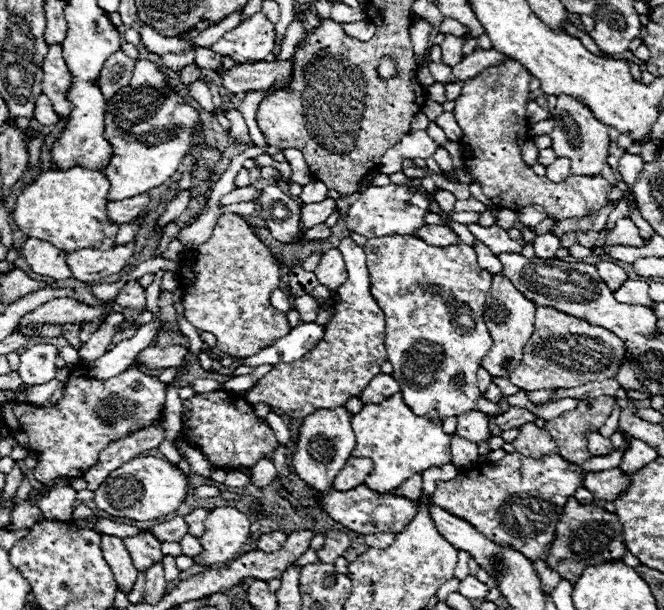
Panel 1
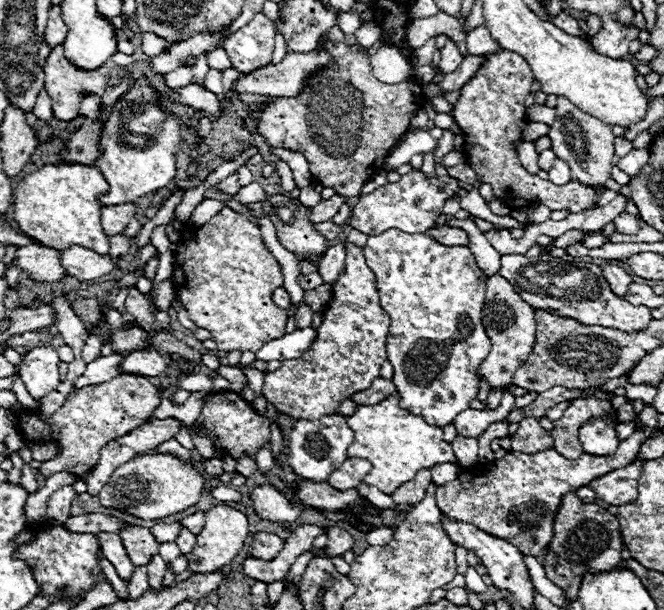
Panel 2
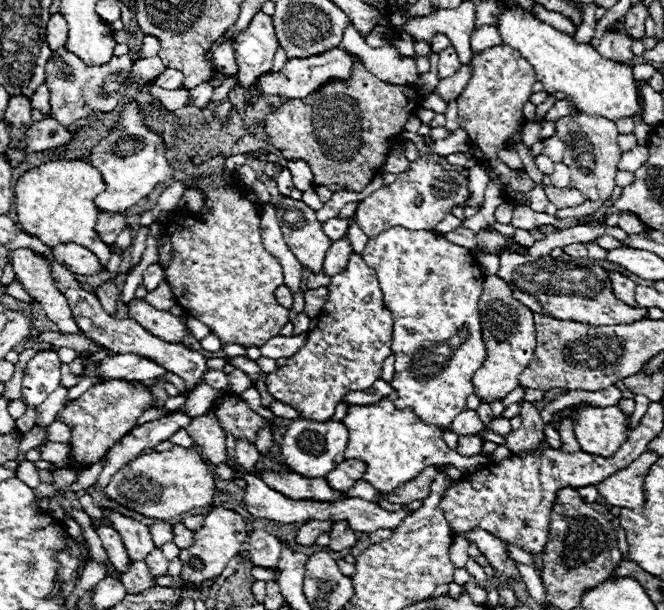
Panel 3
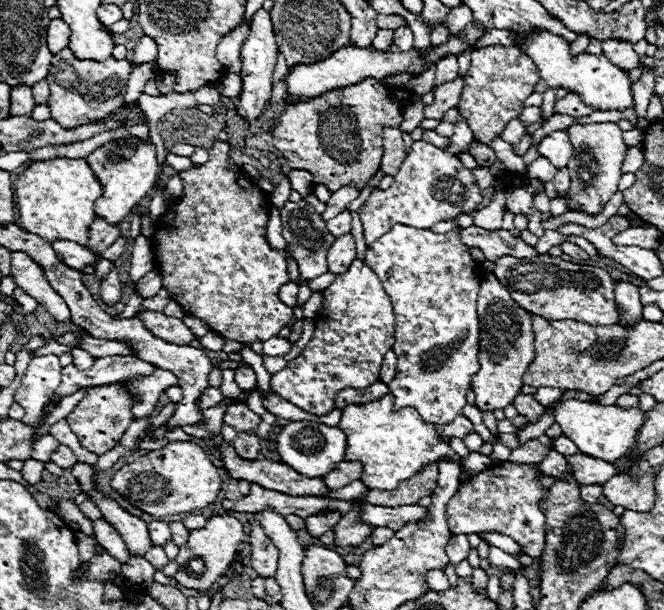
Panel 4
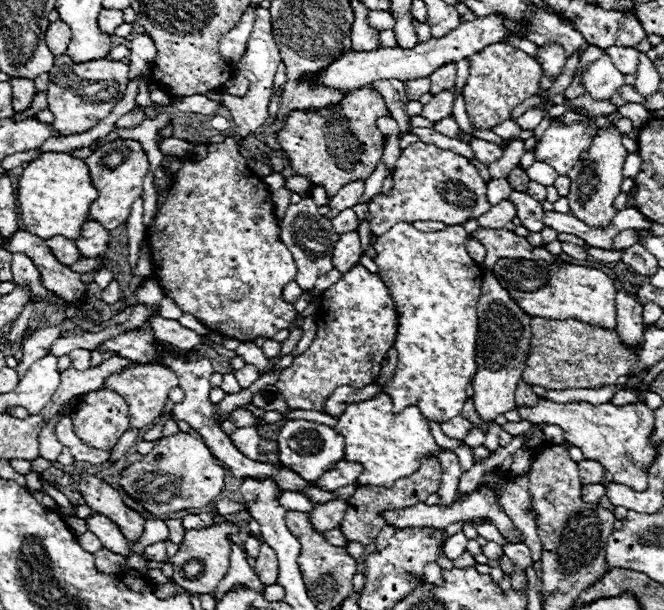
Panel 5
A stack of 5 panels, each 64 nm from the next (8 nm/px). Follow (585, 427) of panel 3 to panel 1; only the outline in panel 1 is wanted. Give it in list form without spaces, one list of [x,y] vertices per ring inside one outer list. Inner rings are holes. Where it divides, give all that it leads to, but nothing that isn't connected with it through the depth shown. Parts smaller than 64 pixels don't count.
[[[598,432],[588,434],[586,440],[588,440],[588,450],[590,450],[590,454],[610,454],[610,452],[612,452],[612,442],[610,442],[610,438],[604,438],[604,436],[598,434]]]

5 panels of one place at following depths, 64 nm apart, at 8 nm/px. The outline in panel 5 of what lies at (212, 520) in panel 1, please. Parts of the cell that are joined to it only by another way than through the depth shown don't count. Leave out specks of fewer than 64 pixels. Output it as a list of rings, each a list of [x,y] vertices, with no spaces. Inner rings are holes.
[[[220,522],[220,524],[212,524],[208,528],[202,530],[188,530],[184,536],[184,542],[180,544],[180,550],[176,556],[168,558],[166,562],[174,564],[176,572],[172,576],[172,580],[182,586],[188,592],[196,592],[196,594],[212,594],[218,586],[218,582],[224,578],[224,574],[228,572],[230,566],[230,546],[232,546],[232,536],[238,534],[238,526],[232,522]],[[190,560],[200,560],[204,566],[204,572],[198,578],[186,578],[184,574],[184,564]]]

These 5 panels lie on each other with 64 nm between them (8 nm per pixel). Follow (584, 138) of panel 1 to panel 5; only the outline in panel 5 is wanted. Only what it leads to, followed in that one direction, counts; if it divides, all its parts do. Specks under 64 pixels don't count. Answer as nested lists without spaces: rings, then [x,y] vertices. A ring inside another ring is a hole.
[[[616,126],[596,128],[596,130],[598,130],[598,134],[592,138],[588,152],[582,154],[582,158],[578,158],[578,162],[570,170],[572,188],[570,188],[570,194],[566,198],[570,202],[570,212],[578,220],[586,222],[588,226],[604,228],[610,224],[612,216],[616,214],[616,210],[612,208],[612,202],[620,194],[620,184],[624,178],[622,166],[624,166],[628,152],[622,146],[622,134]]]

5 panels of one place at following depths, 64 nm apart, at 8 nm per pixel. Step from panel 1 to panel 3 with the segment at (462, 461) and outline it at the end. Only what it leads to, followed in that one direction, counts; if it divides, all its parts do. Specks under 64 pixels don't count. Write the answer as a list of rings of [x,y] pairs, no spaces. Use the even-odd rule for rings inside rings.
[[[458,438],[458,448],[456,452],[462,454],[462,456],[474,456],[474,454],[480,454],[480,448],[482,448],[482,438]]]

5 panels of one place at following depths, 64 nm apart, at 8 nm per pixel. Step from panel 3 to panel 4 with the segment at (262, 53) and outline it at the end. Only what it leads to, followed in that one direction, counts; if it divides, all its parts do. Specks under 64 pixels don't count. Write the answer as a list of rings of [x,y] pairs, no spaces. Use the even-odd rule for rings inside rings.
[[[258,10],[250,22],[250,32],[248,38],[244,40],[242,48],[240,48],[240,62],[242,62],[242,94],[240,94],[240,104],[238,104],[238,112],[240,116],[244,116],[246,120],[254,120],[258,118],[258,114],[264,108],[264,102],[270,98],[270,88],[272,88],[272,72],[276,66],[276,56],[278,56],[278,46],[274,40],[274,28],[272,28],[272,20],[270,14],[266,10]]]

